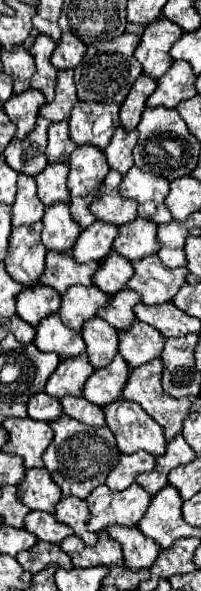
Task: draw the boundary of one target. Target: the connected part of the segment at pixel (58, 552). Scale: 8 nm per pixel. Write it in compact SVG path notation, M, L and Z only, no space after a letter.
M38 541L32 549L26 549L26 551L20 551L16 555L18 563L30 571L32 575L36 575L38 571L46 569L48 565L56 565L56 567L64 567L66 571L72 567L68 555L60 549L60 545L54 545L54 543L46 543L46 541Z

